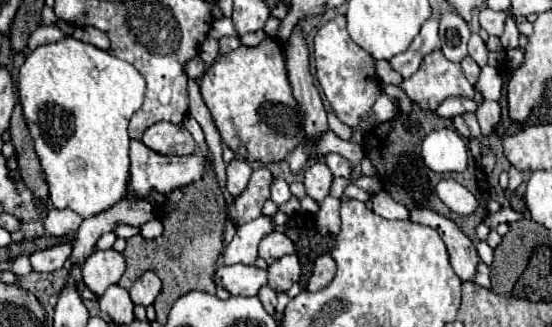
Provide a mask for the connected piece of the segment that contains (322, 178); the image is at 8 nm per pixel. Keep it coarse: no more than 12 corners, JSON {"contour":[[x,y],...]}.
{"contour":[[324,162],[304,170],[306,196],[318,204],[328,196],[332,172]]}

